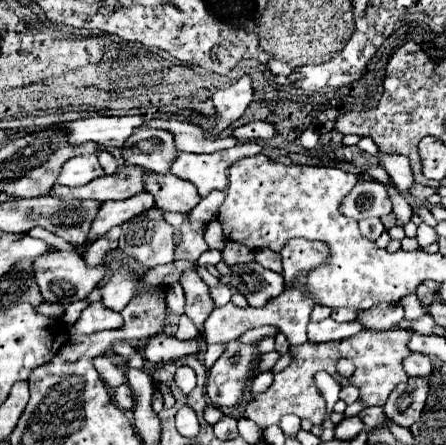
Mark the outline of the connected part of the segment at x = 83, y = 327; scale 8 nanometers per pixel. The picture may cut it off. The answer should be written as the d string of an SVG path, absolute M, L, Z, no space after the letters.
M90 303L80 319L68 329L70 335L78 335L78 333L96 333L96 331L104 331L104 329L112 329L112 323L116 323L116 319L112 317L112 311L108 311L102 303Z

